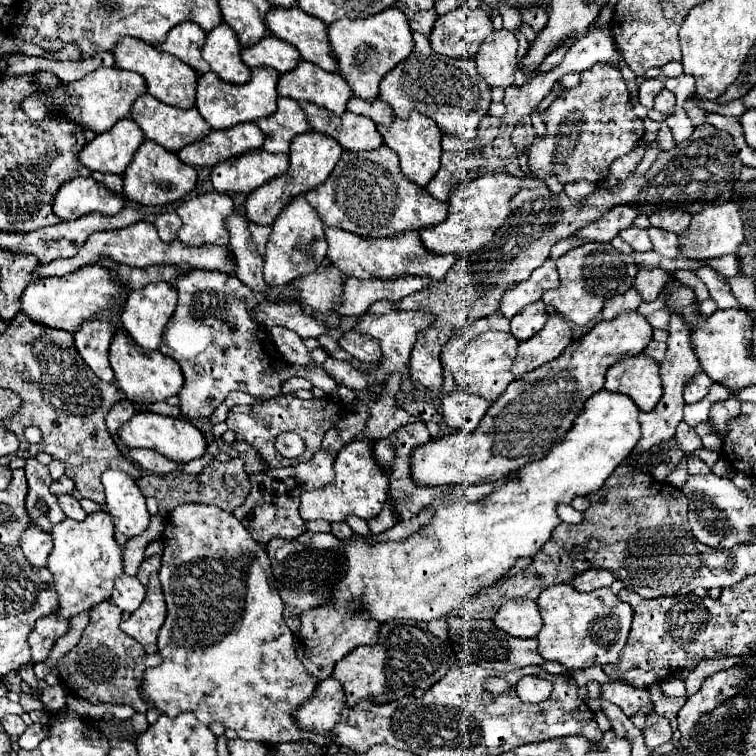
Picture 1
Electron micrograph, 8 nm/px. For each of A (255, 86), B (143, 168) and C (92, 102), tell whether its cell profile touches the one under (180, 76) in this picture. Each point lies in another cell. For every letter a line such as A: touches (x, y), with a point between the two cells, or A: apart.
A: touches (195, 90)
B: apart
C: touches (136, 72)

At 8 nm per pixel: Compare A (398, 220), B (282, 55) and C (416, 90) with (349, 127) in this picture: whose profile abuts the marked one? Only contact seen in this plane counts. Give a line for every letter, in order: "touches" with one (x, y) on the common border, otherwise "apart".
A: touches (363, 150)
B: apart
C: apart

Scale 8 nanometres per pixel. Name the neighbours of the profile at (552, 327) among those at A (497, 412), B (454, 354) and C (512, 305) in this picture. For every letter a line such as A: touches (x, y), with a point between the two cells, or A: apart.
A: touches (546, 361)
B: touches (513, 360)
C: apart

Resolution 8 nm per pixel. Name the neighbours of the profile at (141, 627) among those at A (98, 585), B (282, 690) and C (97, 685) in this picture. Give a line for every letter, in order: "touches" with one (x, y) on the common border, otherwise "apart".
A: apart
B: touches (166, 610)
C: touches (135, 640)

